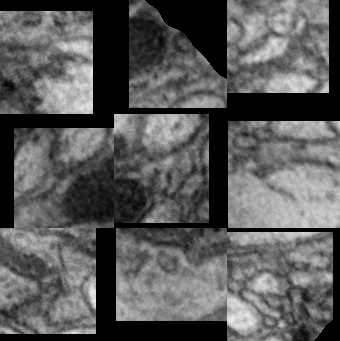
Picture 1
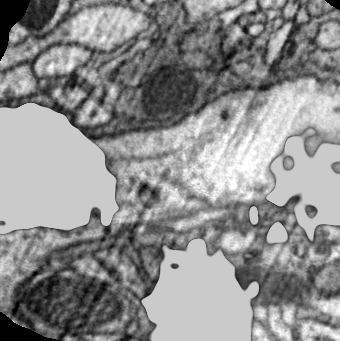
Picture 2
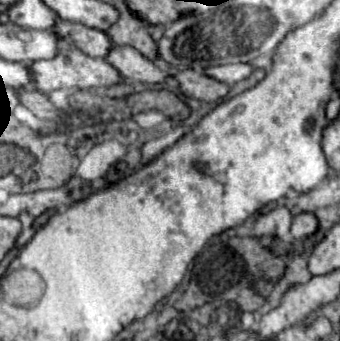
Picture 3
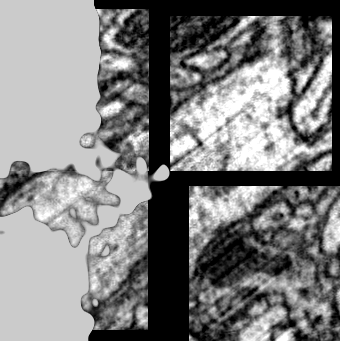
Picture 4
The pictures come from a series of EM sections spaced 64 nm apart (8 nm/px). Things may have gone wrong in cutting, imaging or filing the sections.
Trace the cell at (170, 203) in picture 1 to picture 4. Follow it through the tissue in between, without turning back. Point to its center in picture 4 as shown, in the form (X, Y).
(206, 62)

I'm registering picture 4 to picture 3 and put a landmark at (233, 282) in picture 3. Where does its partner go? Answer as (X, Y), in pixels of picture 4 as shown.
(242, 269)

